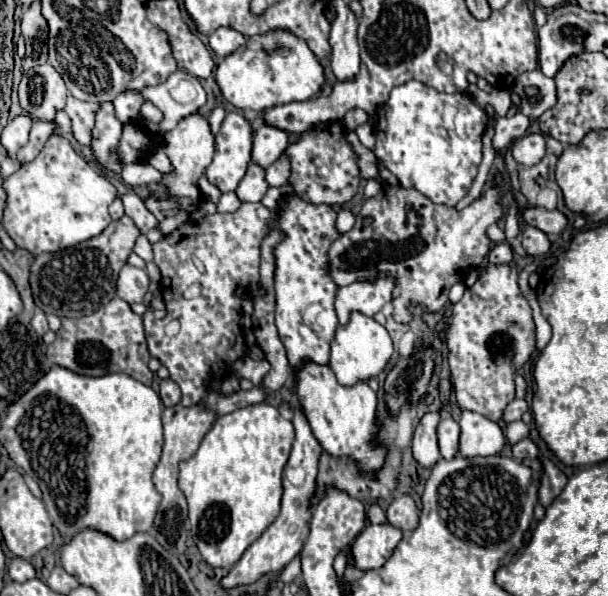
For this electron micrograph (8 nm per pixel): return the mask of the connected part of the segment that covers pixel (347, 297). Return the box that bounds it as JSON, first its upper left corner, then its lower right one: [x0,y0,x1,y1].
[335,272,395,326]

